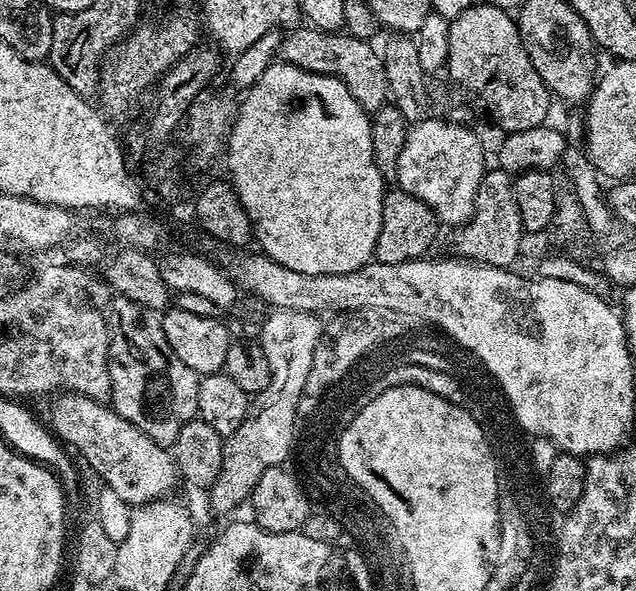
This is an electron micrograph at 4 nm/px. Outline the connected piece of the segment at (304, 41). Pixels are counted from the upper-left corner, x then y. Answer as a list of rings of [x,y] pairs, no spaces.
[[[304,27],[305,29],[293,29],[290,28],[288,32],[284,34],[281,38],[281,52],[279,54],[280,60],[287,65],[294,65],[295,67],[299,67],[303,71],[307,71],[308,73],[314,73],[315,75],[327,75],[328,77],[334,77],[335,79],[339,79],[346,87],[347,91],[351,91],[351,95],[355,98],[356,101],[360,103],[365,108],[366,113],[372,115],[376,112],[377,109],[382,108],[387,103],[387,98],[389,97],[389,88],[387,87],[387,75],[383,71],[383,63],[381,62],[381,54],[375,48],[372,49],[372,44],[369,41],[364,41],[363,39],[359,39],[358,37],[353,37],[350,33],[346,33],[344,31],[339,33],[328,33],[327,31],[319,31],[318,29],[312,27]]]

